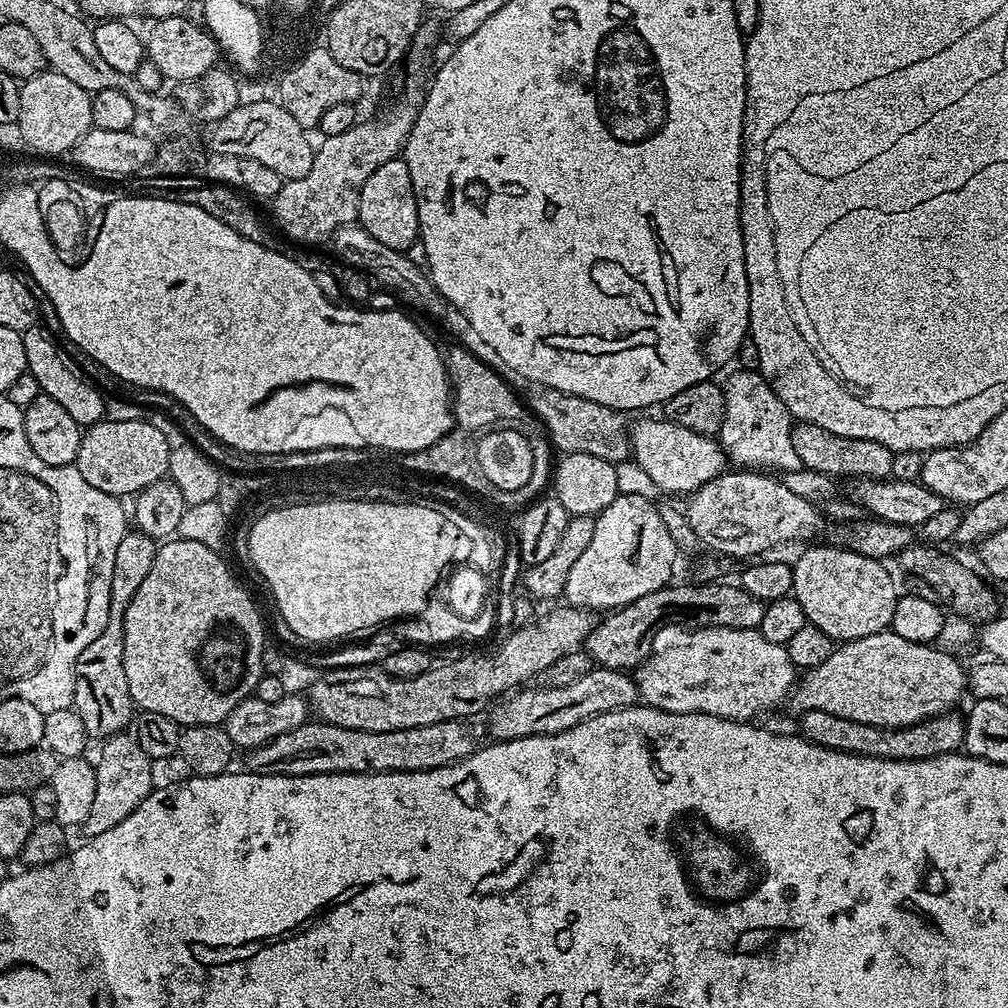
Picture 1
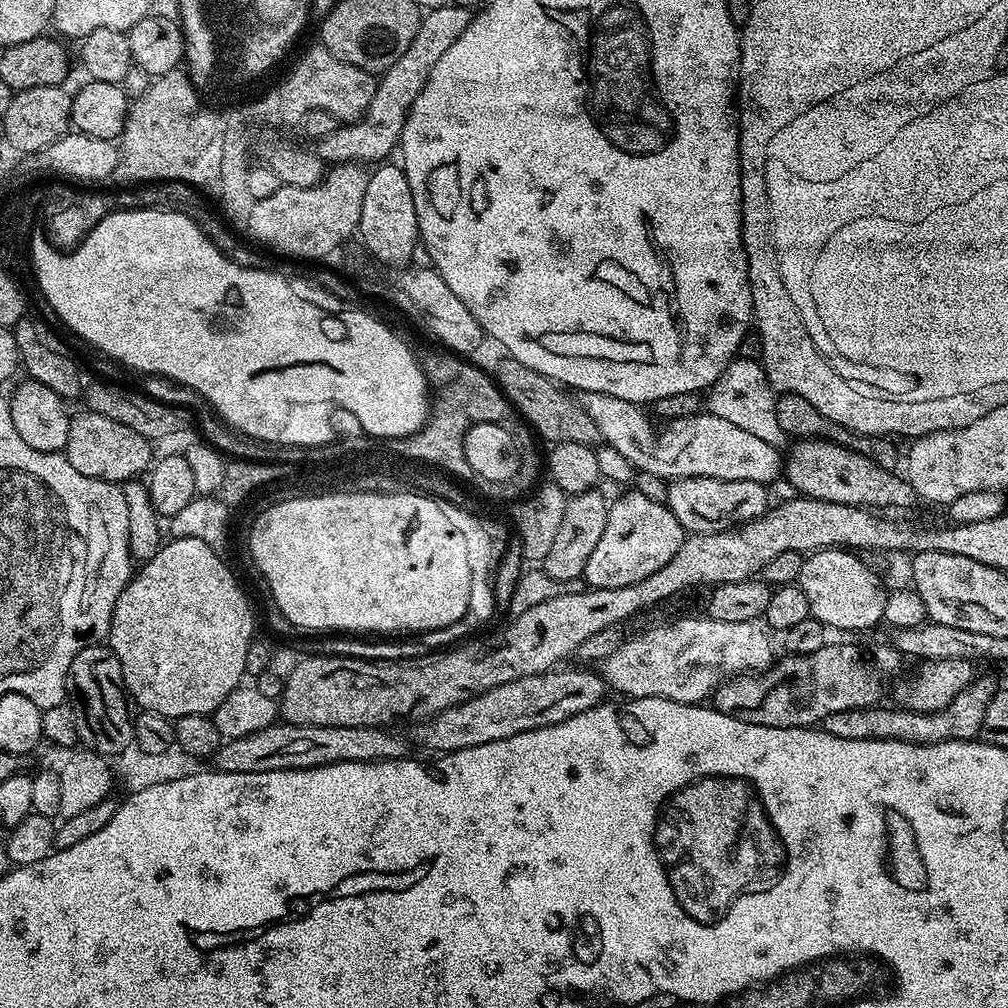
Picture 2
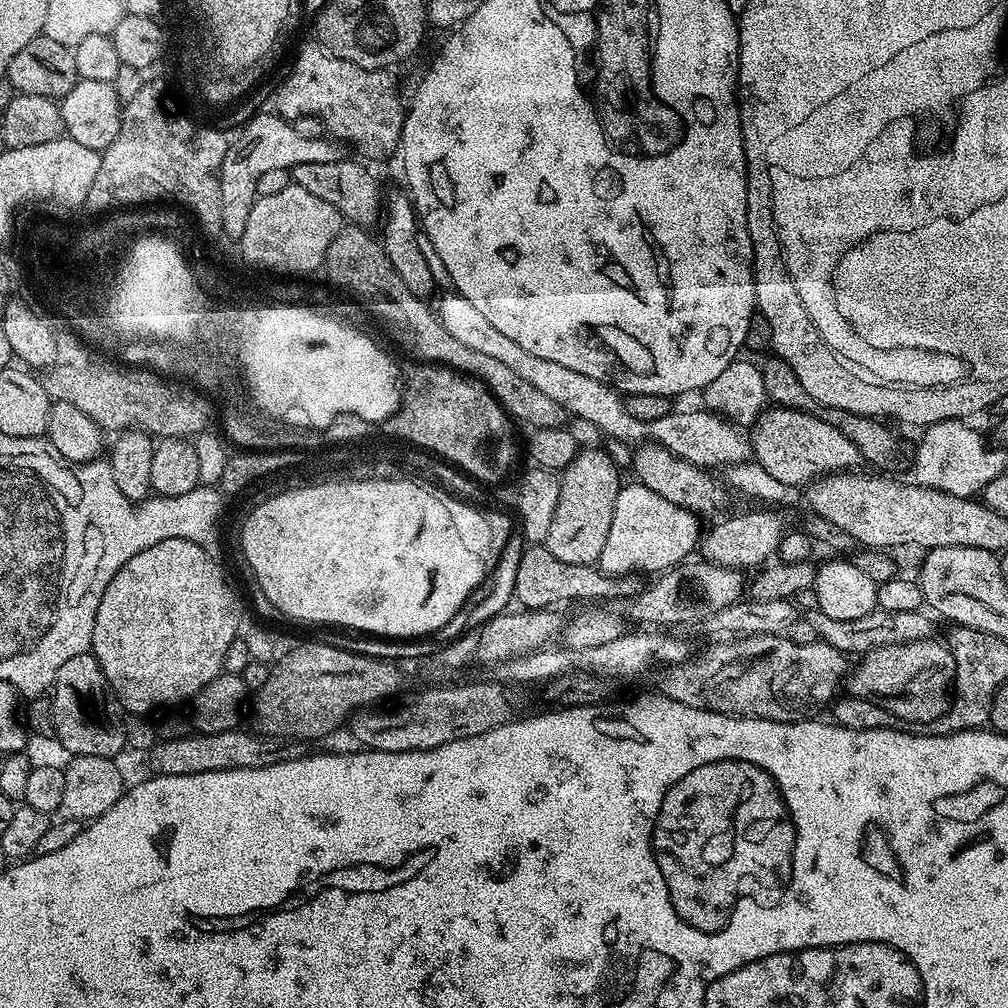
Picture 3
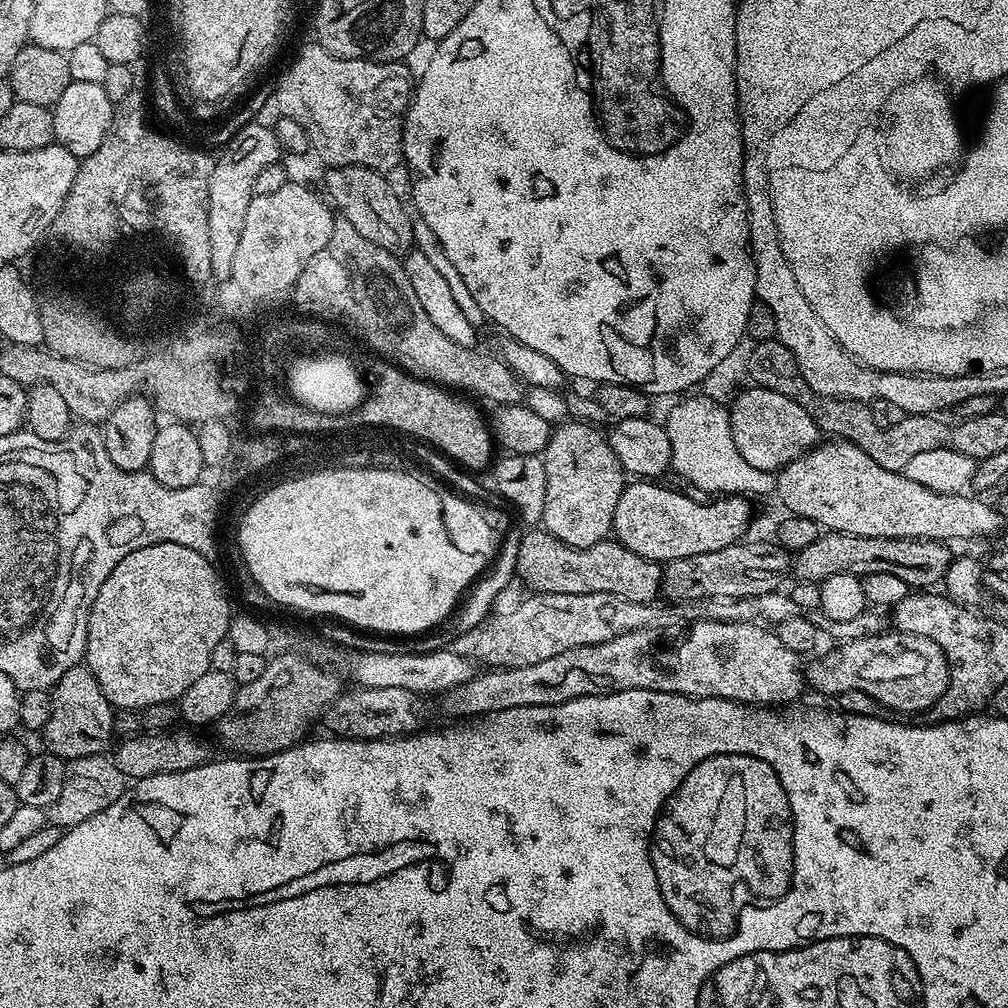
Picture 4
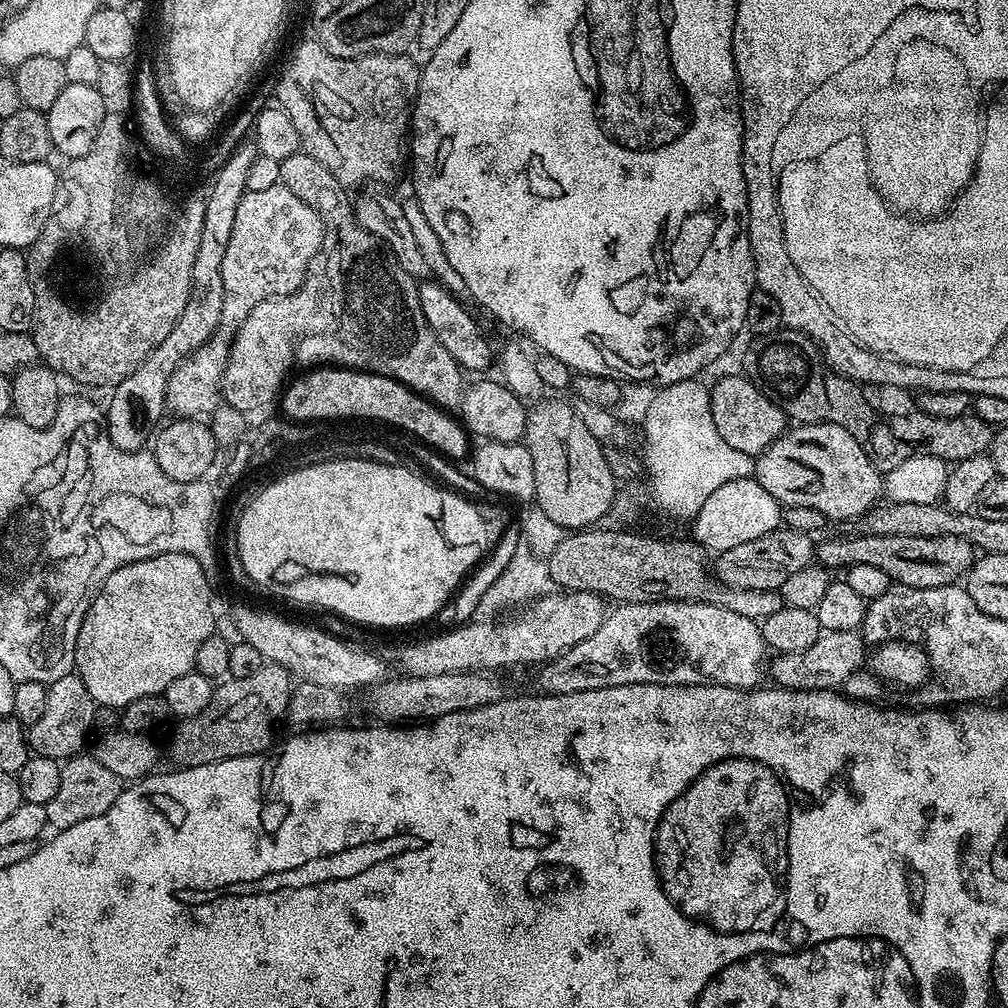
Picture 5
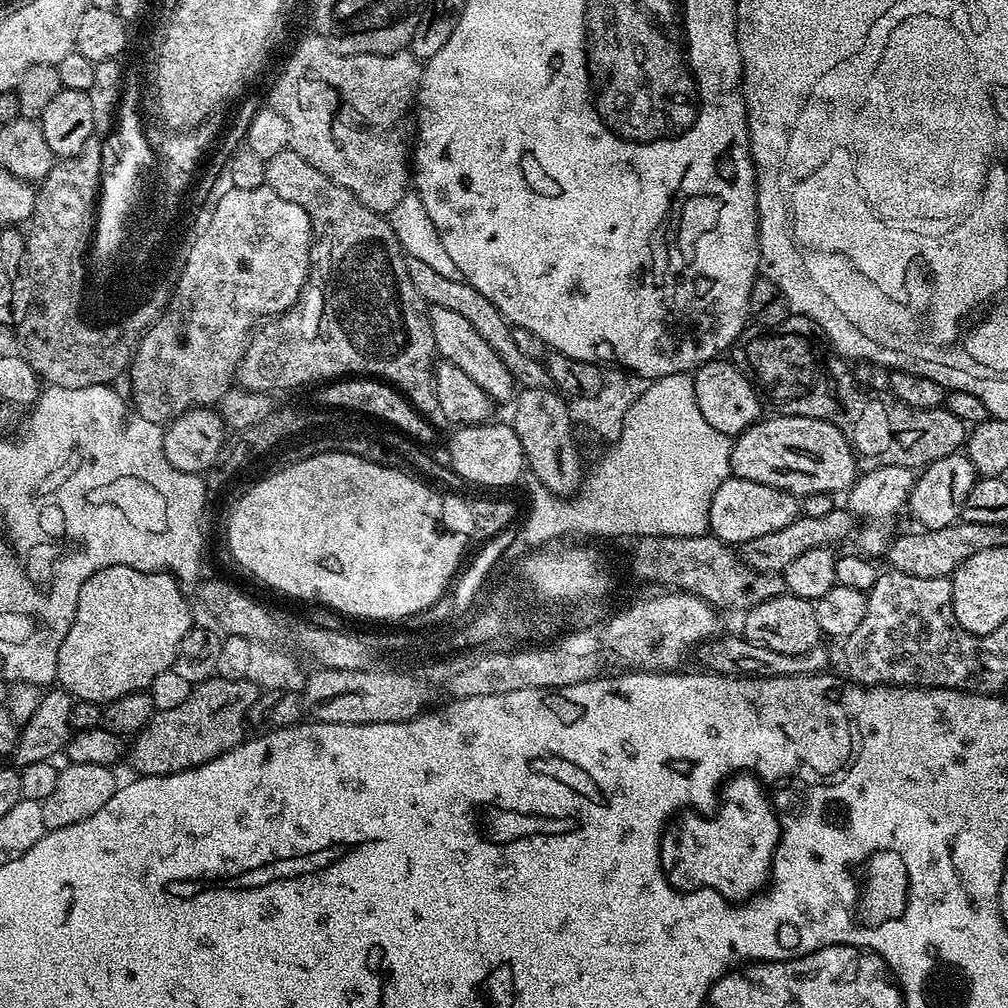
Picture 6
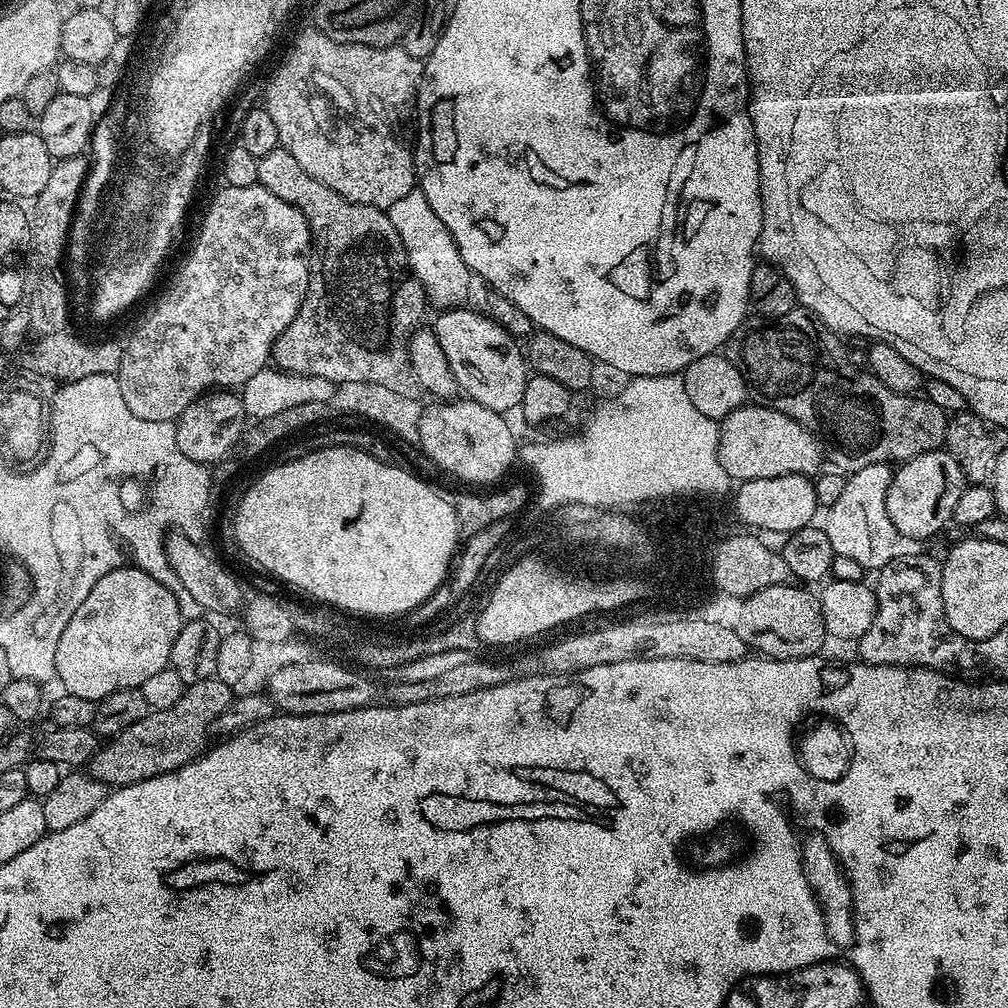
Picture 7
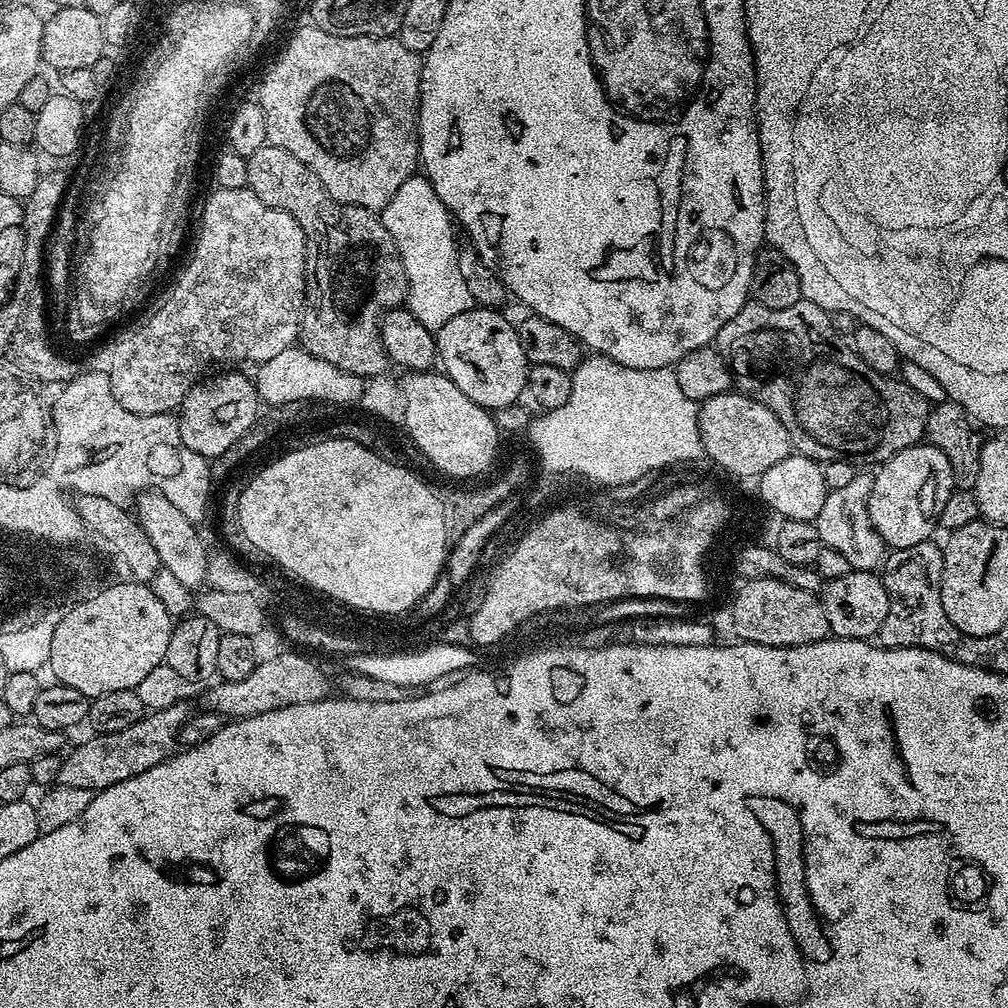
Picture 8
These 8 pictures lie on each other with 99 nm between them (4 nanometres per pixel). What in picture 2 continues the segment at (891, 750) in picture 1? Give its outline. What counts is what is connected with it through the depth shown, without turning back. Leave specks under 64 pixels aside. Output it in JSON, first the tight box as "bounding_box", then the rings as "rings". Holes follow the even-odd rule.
{"bounding_box":[822,675,998,744],"rings":[[[981,675],[950,706],[937,712],[908,712],[905,708],[877,706],[875,708],[859,708],[858,710],[838,710],[838,714],[830,714],[822,722],[823,731],[834,734],[834,738],[856,738],[858,740],[897,740],[911,744],[933,744],[947,740],[974,740],[979,737],[986,706],[990,706],[990,698],[998,691],[990,677]]]}

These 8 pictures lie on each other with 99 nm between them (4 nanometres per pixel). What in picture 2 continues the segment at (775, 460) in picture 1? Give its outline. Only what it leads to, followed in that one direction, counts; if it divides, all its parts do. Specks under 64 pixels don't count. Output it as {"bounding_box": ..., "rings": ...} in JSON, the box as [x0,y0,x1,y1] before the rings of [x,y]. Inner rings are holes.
{"bounding_box":[706,358,786,446],"rings":[[[733,358],[711,388],[707,389],[706,408],[713,416],[726,418],[726,422],[731,425],[738,426],[739,429],[746,430],[765,442],[780,446],[782,442],[785,443],[786,437],[782,426],[778,426],[777,395],[766,378],[761,361]]]}

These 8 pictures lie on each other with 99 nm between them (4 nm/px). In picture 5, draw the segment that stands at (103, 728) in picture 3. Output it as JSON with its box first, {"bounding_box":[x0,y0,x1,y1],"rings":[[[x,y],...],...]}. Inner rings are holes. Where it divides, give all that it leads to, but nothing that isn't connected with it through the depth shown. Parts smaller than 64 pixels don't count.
{"bounding_box":[27,674,97,762],"rings":[[[69,674],[58,678],[53,684],[48,685],[46,710],[42,713],[42,718],[38,718],[38,722],[34,722],[27,729],[31,751],[35,755],[54,758],[61,762],[81,755],[89,743],[88,735],[94,732],[97,707],[94,698],[90,698],[90,690],[86,690],[79,676]]]}

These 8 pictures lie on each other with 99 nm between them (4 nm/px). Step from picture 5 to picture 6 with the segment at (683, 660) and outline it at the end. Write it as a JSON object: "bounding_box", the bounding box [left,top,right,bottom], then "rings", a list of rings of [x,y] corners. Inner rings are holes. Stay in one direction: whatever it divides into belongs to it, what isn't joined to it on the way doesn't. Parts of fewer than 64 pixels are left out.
{"bounding_box":[603,590,720,672],"rings":[[[679,590],[669,591],[664,596],[652,596],[649,600],[640,600],[629,608],[624,608],[620,613],[613,615],[603,625],[604,640],[608,643],[610,651],[616,655],[616,660],[628,670],[638,672],[674,672],[681,667],[680,664],[688,655],[695,653],[702,644],[713,639],[717,635],[720,620],[717,609],[700,596],[694,596],[690,592]]]}

